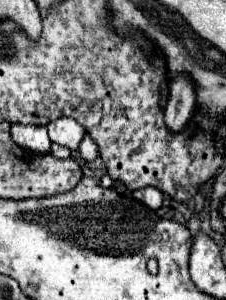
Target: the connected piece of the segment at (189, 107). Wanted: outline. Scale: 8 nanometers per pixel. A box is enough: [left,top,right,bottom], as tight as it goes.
[165,74,197,132]

